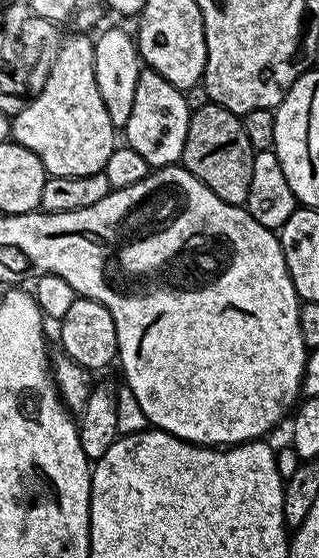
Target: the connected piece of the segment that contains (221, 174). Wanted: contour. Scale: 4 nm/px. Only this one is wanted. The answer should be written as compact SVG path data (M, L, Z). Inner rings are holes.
M212 102L200 110L190 112L187 142L183 142L183 154L179 164L195 178L199 178L199 182L203 182L203 186L207 186L211 194L215 194L228 204L244 206L247 194L251 190L251 166L254 155L238 113Z

